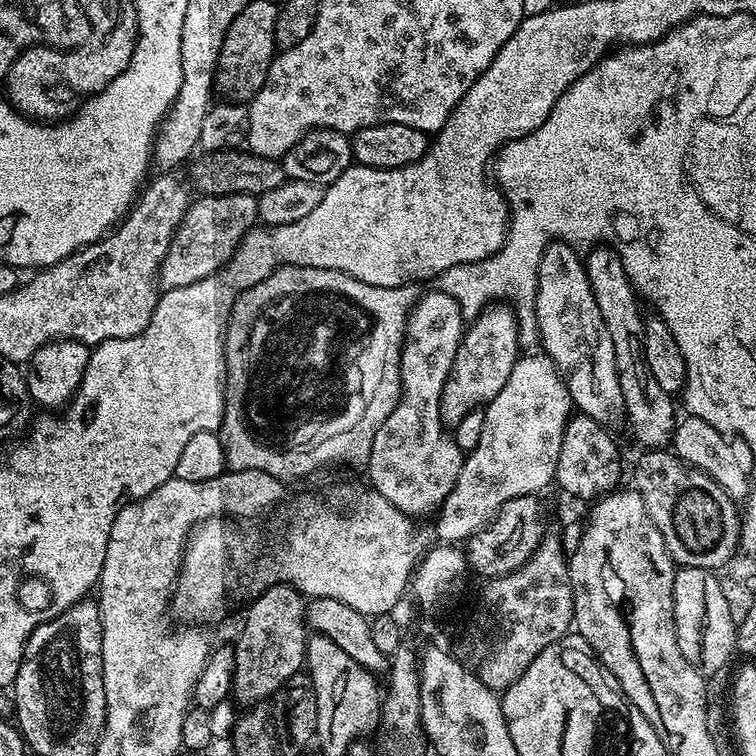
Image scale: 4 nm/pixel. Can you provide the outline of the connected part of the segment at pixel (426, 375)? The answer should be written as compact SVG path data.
M433 290L419 297L412 305L404 328L404 340L400 352L400 395L402 399L394 406L393 412L378 426L374 435L373 445L370 447L369 458L366 463L368 480L371 487L382 498L386 498L398 510L407 516L419 518L429 512L435 513L441 502L454 490L454 482L458 482L458 474L464 465L465 453L457 446L453 433L449 431L440 417L440 395L446 386L446 378L454 366L454 358L458 354L460 340L464 336L466 317L450 298L450 294Z

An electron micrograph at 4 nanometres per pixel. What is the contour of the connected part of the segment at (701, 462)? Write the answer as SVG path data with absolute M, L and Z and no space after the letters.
M685 415L677 423L675 432L672 433L670 448L684 463L714 478L714 482L718 482L718 486L722 486L722 490L726 490L728 496L740 502L747 497L753 487L754 457L750 454L750 446L746 446L744 440L736 438L731 444L727 439L731 440L721 429L710 426L710 422L702 422L702 418L697 416Z

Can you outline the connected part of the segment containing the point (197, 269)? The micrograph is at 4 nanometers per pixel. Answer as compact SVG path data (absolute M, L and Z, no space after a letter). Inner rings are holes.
M246 194L200 196L193 199L160 267L159 287L164 290L181 288L207 276L217 275L240 247L244 235L257 223L256 201L257 197Z

